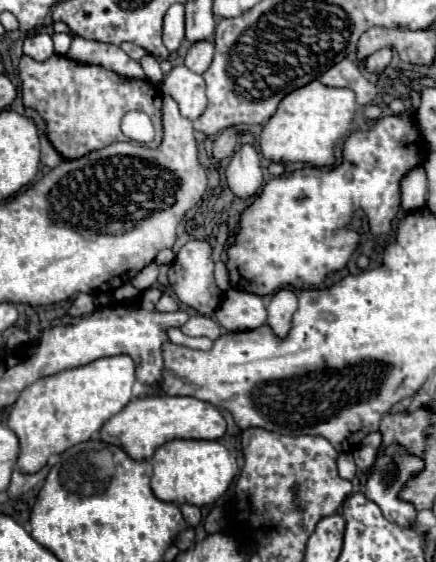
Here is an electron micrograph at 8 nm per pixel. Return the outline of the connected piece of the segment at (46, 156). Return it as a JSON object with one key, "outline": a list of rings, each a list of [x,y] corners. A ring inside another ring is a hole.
{"outline":[[[42,138],[42,142],[40,142],[40,162],[48,168],[54,168],[56,164],[62,162],[62,156],[52,148],[48,138]]]}

